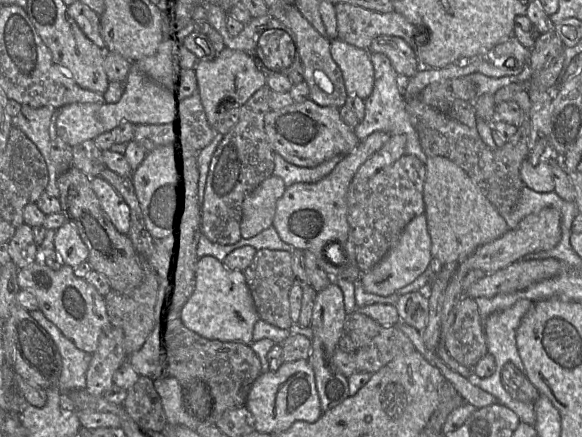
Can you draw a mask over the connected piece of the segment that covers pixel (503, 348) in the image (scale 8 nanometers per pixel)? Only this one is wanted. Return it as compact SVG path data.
M521 299L512 307L488 316L485 325L488 354L491 354L496 368L508 363L514 364L524 372L523 362L516 343L516 332L522 318L533 305L534 301Z

